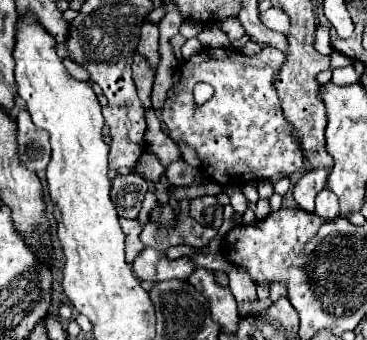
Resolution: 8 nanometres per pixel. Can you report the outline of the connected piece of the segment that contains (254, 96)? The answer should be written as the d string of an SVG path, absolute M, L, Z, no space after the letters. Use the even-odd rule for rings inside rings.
M263 46L263 50L261 50L259 54L255 54L255 56L245 56L245 54L237 52L237 50L233 52L233 50L227 50L227 48L203 48L199 54L191 56L185 64L181 64L179 68L175 68L175 72L173 72L173 88L169 90L167 100L165 100L165 104L163 104L161 109L162 121L165 123L165 126L167 126L167 132L169 132L169 136L171 136L173 142L183 142L183 144L187 144L189 148L193 148L193 150L197 152L197 156L199 156L199 160L201 160L201 164L203 164L203 170L205 170L217 184L221 184L221 186L235 186L235 184L239 184L239 182L243 182L243 180L251 180L251 178L253 178L253 180L269 180L269 178L279 176L279 174L283 174L283 176L293 176L293 174L299 174L299 172L303 170L303 166L305 166L303 150L301 150L297 138L291 134L295 128L287 122L287 118L285 118L285 114L283 114L283 110L281 110L281 106L279 106L279 96L277 96L277 90L275 90L275 78L279 76L279 70L281 70L283 62L285 62L285 54L279 52L279 50L275 50L275 48L271 48L271 46ZM199 82L207 82L207 84L211 84L211 86L215 88L215 94L211 96L211 100L207 100L207 102L201 104L201 106L197 106L197 104L195 104L195 98L193 98L193 88L195 88L195 84L199 84Z

